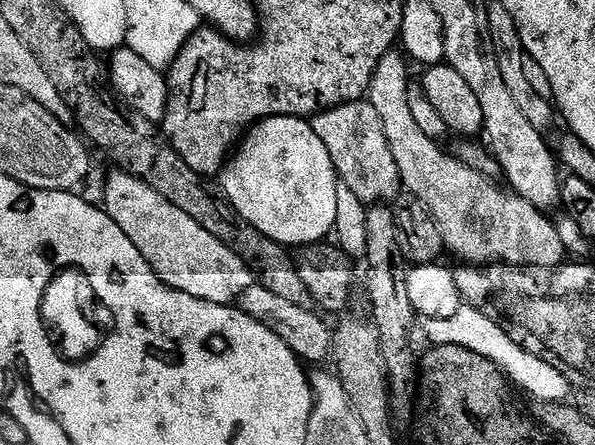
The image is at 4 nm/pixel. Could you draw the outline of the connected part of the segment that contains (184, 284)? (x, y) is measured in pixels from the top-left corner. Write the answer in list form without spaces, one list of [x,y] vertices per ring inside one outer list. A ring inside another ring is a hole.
[[[117,168],[112,172],[114,174],[105,182],[103,209],[111,220],[115,220],[115,224],[119,224],[119,228],[123,228],[123,236],[127,236],[127,240],[131,240],[135,248],[139,248],[143,260],[151,264],[161,281],[179,292],[187,292],[187,296],[195,296],[199,300],[207,300],[220,306],[234,305],[243,296],[243,292],[255,285],[248,264],[235,251],[227,248],[227,244],[215,240],[215,236],[211,236],[207,228],[199,228],[199,224],[195,224],[195,220],[191,220],[187,212],[179,212],[179,208],[175,208],[171,200],[163,200],[163,196],[159,196],[155,188],[143,184],[143,180],[139,180],[128,170]]]

